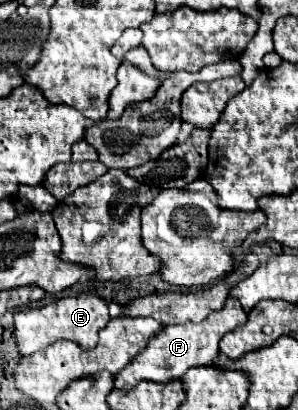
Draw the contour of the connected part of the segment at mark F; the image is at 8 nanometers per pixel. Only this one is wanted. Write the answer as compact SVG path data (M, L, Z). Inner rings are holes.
M228 298L222 310L208 314L208 318L200 324L186 322L176 326L164 326L162 334L154 334L154 338L150 338L150 342L146 344L146 350L138 354L138 358L132 358L130 366L122 368L114 376L114 388L130 388L142 380L166 384L172 380L182 380L186 370L192 366L210 366L210 362L218 356L218 342L222 340L222 336L244 322L246 312L242 310L240 302L236 298Z

